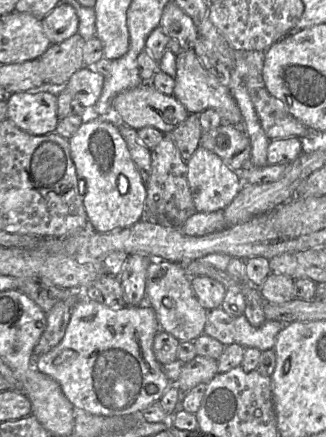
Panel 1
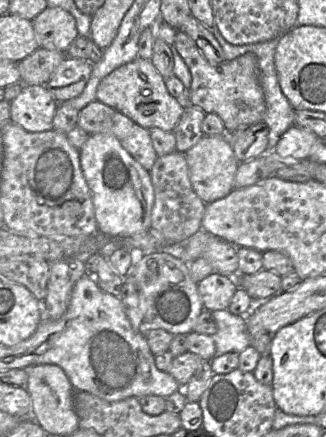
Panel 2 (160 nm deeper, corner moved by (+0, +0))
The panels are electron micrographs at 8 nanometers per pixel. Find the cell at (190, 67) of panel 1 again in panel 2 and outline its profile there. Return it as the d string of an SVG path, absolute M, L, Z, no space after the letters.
M176 31L173 45L191 73L191 85L187 90L189 104L200 108L205 114L213 113L219 116L226 133L243 130L263 121L266 105L260 84L259 63L255 54L246 53L233 60L224 60L218 65L211 65L194 40L185 32Z

